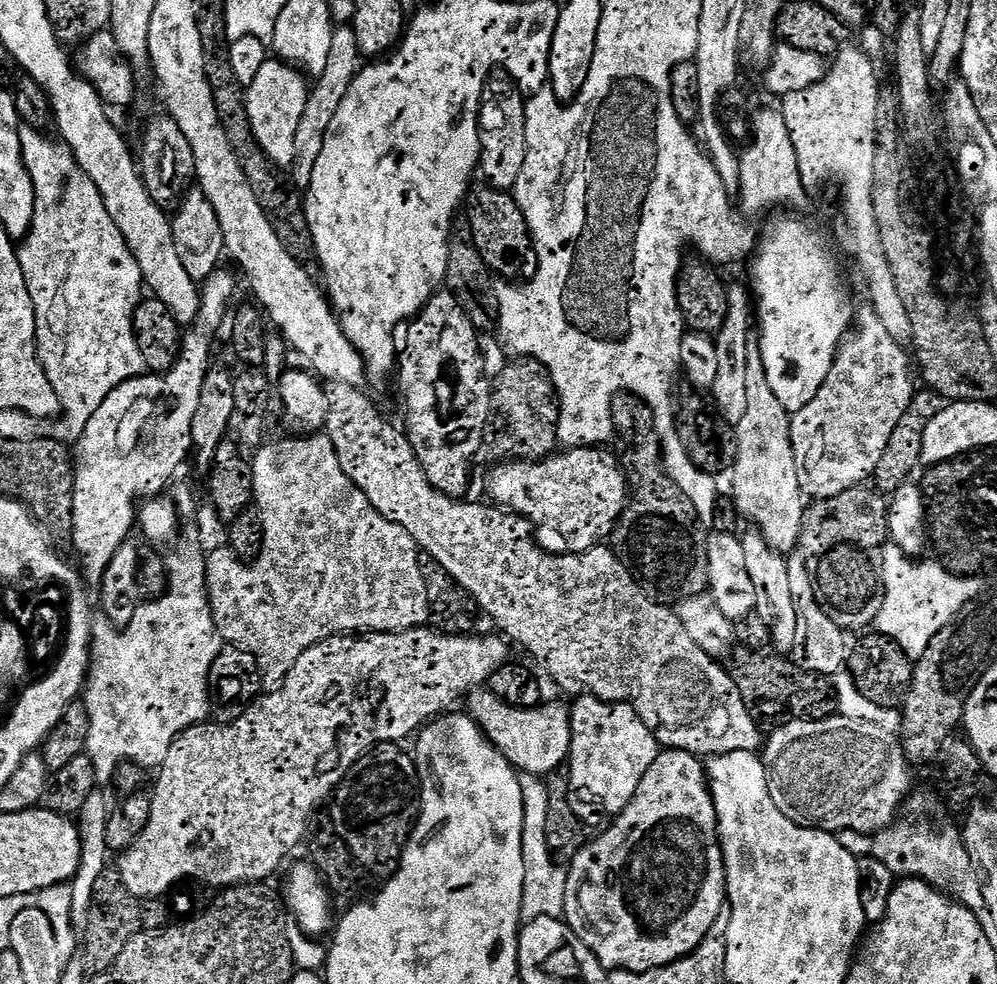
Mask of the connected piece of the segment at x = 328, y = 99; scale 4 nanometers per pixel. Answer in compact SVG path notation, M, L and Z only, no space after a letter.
M351 26L337 27L332 33L330 59L326 61L326 70L322 70L320 77L311 85L306 110L302 110L302 122L298 122L298 134L294 142L294 180L297 185L306 186L310 182L314 162L318 162L318 154L322 154L322 142L326 142L326 130L330 130L330 122L334 122L334 114L338 114L338 106L342 98L346 98L346 90L350 90L350 82L354 82L361 67L362 57L358 50L358 38L354 38L354 30Z

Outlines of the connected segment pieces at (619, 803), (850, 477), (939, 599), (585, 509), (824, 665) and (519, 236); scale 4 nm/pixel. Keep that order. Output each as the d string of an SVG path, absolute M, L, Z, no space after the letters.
M587 694L577 700L580 701L570 708L572 741L566 761L571 787L589 792L594 799L604 803L606 811L619 814L634 798L642 778L646 778L646 770L654 766L662 746L629 704L614 704Z
M857 311L854 327L836 351L826 382L822 382L814 398L810 398L802 410L791 413L790 438L794 446L794 462L798 466L798 482L805 497L813 501L825 500L834 494L861 487L867 481L864 479L875 473L878 458L882 458L882 450L886 450L886 442L890 442L890 434L894 434L894 426L902 422L906 406L910 406L912 401L912 376L914 380L914 364L909 349L898 346L890 338L874 311Z
M891 542L884 545L884 601L882 610L878 610L875 631L881 636L889 636L908 659L915 662L926 654L926 646L962 611L970 601L981 595L981 581L967 576L953 576L945 572L944 565L916 564L900 547Z
M589 446L587 448L570 448L557 451L551 456L535 463L507 462L489 469L488 492L497 505L511 510L517 516L532 521L540 548L548 553L585 553L586 550L597 547L607 541L612 535L620 516L628 507L630 499L630 480L626 468L619 464L603 447Z
M792 554L787 557L788 573L790 574L790 594L794 594L794 610L798 614L798 634L794 634L790 659L802 670L813 671L829 678L845 667L850 651L849 641L844 641L845 629L839 628L822 610L816 601L812 579L803 555Z
M476 182L471 185L466 197L466 223L482 258L500 278L516 278L520 267L533 255L532 235L528 232L528 223L511 191L494 188L487 182Z

